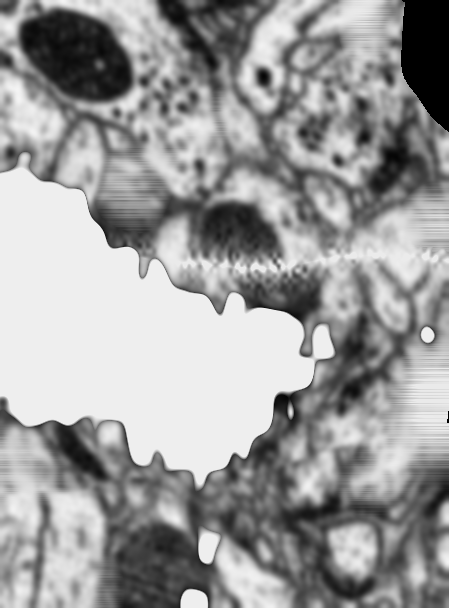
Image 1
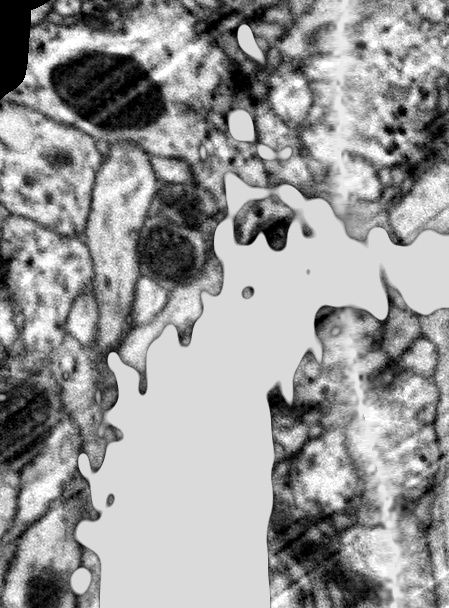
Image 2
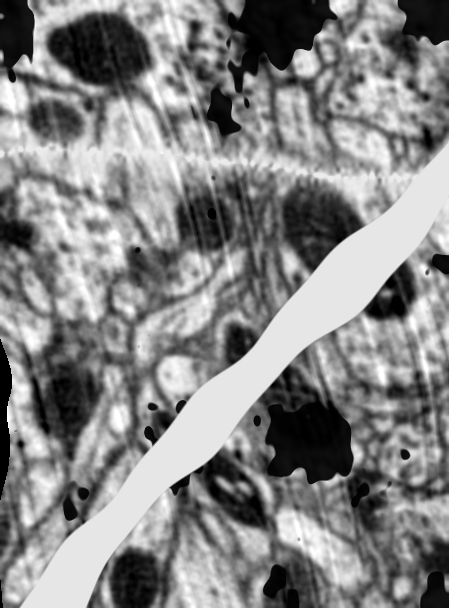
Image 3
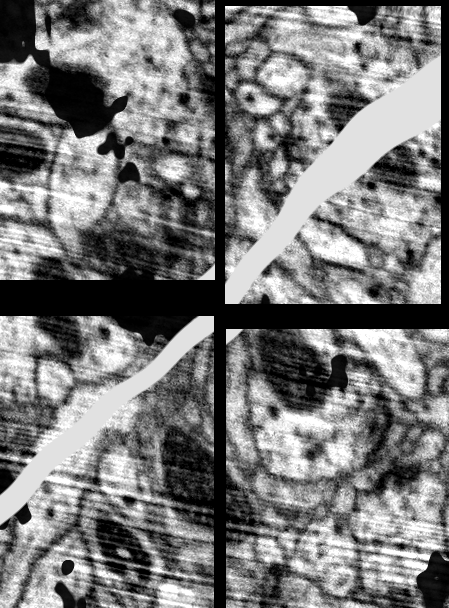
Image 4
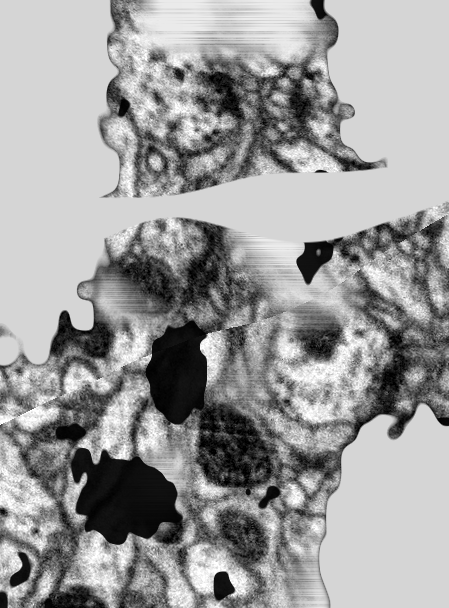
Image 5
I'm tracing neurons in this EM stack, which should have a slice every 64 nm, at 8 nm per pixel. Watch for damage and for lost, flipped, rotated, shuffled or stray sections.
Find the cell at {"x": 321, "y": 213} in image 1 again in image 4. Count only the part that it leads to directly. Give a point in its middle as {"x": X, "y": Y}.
{"x": 328, "y": 243}

